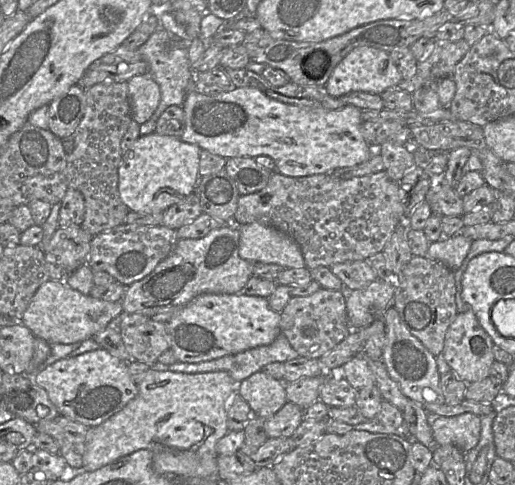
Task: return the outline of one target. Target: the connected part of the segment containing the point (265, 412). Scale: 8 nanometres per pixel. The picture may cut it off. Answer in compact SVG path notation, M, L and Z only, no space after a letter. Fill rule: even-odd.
M258 371L237 384L237 394L250 406L252 415L272 417L287 402L285 383Z

